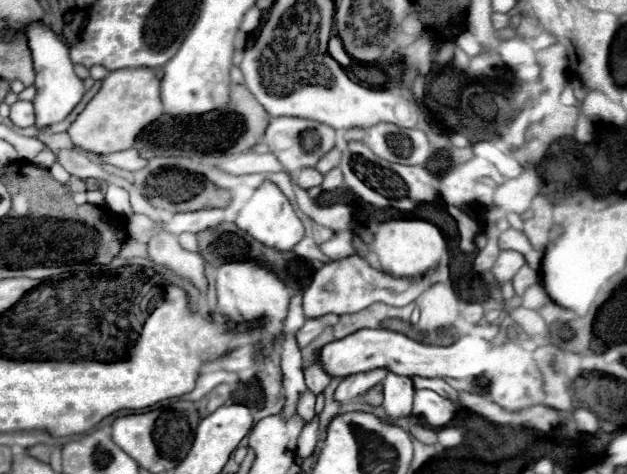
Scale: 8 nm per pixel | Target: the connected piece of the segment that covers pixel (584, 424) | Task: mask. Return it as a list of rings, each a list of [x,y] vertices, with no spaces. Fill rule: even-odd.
[[[576,409],[574,411],[574,419],[578,421],[580,433],[594,433],[598,429],[598,419],[594,413],[586,411],[586,409]]]

